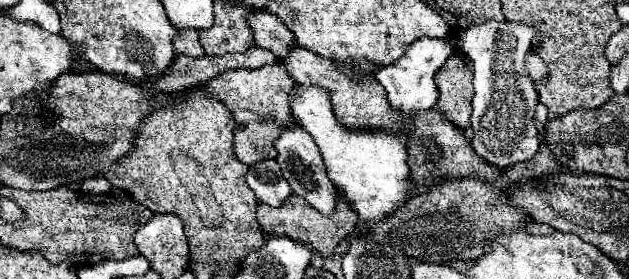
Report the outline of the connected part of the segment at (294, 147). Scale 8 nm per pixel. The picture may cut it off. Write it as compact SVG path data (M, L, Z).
M297 125L297 127L285 129L281 133L281 137L275 141L275 149L279 153L277 155L277 163L281 167L281 173L287 179L287 183L291 185L293 193L303 197L319 213L331 215L333 209L335 209L335 201L337 201L337 189L331 185L331 181L329 181L329 177L325 173L325 165L323 165L321 153L319 153L313 137L305 129L301 129Z

